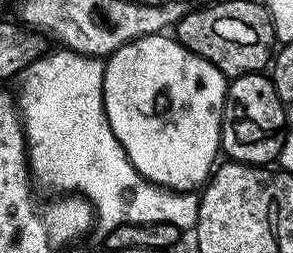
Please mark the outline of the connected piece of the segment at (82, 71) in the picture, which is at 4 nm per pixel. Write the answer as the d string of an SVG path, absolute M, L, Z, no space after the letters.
M56 49L56 52L45 53L35 59L29 67L24 68L19 76L20 95L18 91L18 110L24 124L24 141L28 145L28 170L31 171L33 180L44 187L49 187L52 193L75 193L83 195L92 205L94 212L94 223L101 232L106 233L118 225L130 225L131 223L169 223L178 228L195 228L198 221L198 205L200 204L199 194L190 191L169 191L167 187L159 187L156 183L150 183L143 179L134 169L130 157L122 149L118 137L114 137L114 129L110 129L110 121L106 117L104 108L104 63L94 55L79 55L67 49Z

